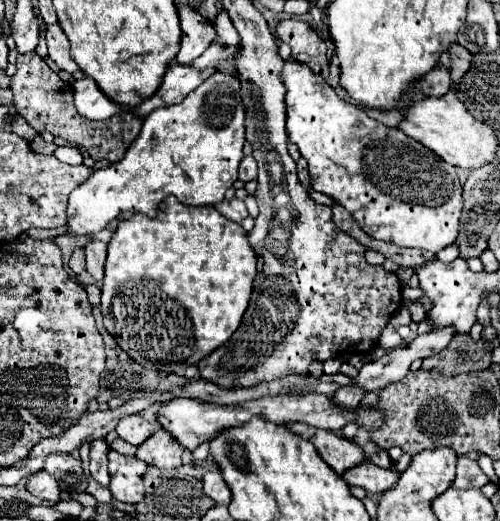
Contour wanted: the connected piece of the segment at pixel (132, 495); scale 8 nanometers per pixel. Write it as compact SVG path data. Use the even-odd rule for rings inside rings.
M109 451L109 491L113 499L125 503L139 503L145 497L143 475L147 471L147 463L137 457L127 457L117 451Z

